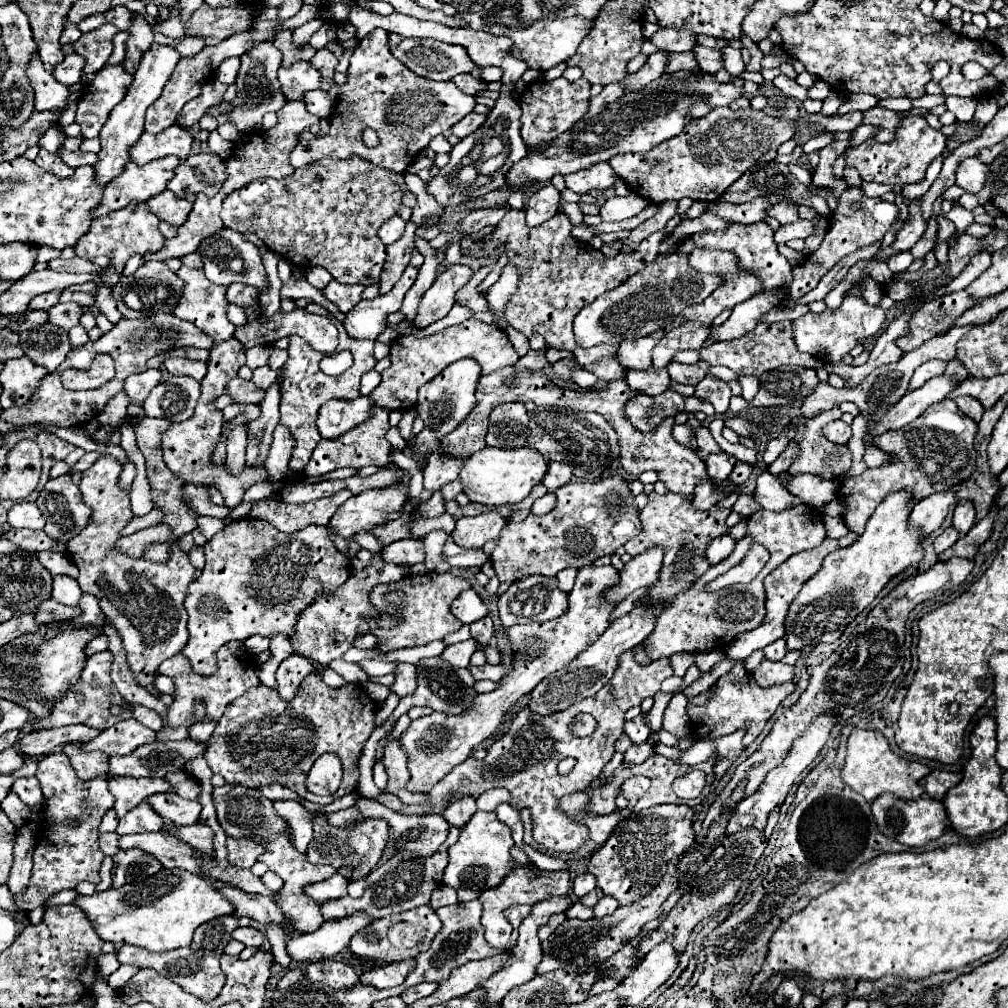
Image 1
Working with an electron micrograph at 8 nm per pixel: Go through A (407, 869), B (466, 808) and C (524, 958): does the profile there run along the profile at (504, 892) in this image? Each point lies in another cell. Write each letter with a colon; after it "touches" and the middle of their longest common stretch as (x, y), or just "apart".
A: apart
B: apart
C: touches (553, 896)

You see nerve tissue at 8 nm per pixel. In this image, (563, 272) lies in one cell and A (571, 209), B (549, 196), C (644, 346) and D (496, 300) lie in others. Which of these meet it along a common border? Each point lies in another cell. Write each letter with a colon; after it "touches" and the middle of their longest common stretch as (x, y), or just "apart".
A: touches (566, 216)
B: touches (538, 224)
C: touches (616, 359)
D: touches (517, 287)

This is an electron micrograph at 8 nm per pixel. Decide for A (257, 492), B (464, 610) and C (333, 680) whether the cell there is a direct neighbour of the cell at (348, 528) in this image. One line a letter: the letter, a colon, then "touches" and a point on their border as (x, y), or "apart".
A: apart
B: apart
C: apart

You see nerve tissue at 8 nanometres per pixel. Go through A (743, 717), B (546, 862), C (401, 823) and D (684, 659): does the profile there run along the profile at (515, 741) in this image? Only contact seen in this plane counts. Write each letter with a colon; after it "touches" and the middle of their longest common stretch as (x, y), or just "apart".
A: apart
B: touches (549, 852)
C: touches (423, 813)
D: touches (670, 665)

